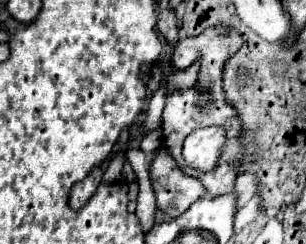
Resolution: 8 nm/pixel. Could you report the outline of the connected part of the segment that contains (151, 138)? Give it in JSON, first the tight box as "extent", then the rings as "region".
{"extent":[141,129,161,155],"region":[[[155,129],[155,131],[147,133],[147,135],[143,137],[143,141],[141,141],[141,149],[143,149],[147,155],[151,155],[159,145],[161,145],[161,129]]]}

